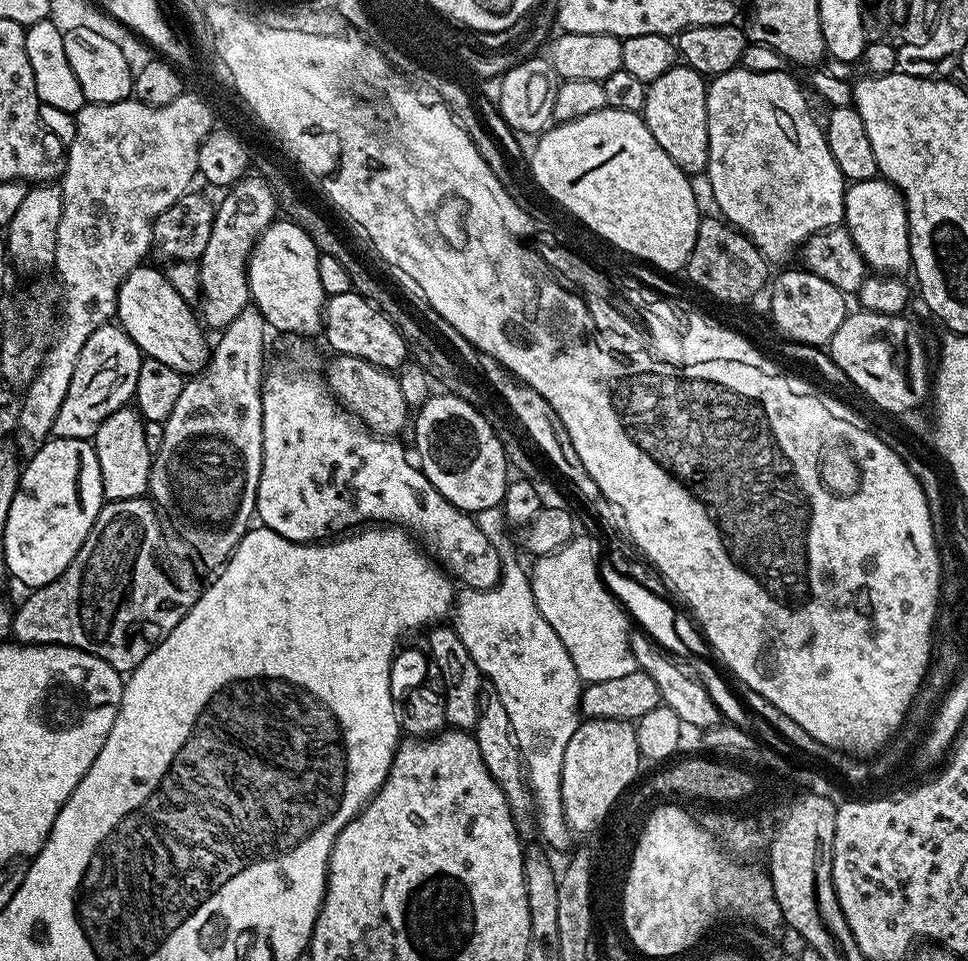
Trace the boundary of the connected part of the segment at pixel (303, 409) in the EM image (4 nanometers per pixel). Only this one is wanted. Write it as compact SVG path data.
M292 342L296 344L288 344L284 348L284 353L277 358L276 361L267 365L264 374L264 385L262 386L262 446L264 447L264 465L260 471L260 481L258 482L258 490L256 491L256 516L259 523L265 528L274 530L274 534L282 534L282 538L293 540L299 544L309 542L320 542L325 538L331 537L333 534L343 533L345 530L352 530L357 527L359 520L368 520L364 522L387 522L392 526L399 526L413 534L415 534L426 545L427 551L457 581L461 580L464 588L495 588L500 582L500 565L502 563L502 553L493 546L490 538L486 538L486 534L482 534L482 530L476 525L475 519L469 513L456 509L454 505L446 500L430 484L426 474L415 463L412 464L404 457L404 448L396 438L385 438L383 436L375 436L374 433L367 431L361 420L352 415L347 408L341 406L336 397L332 395L325 377L320 376L314 369L319 366L320 360L316 357L316 352L311 348L308 342Z

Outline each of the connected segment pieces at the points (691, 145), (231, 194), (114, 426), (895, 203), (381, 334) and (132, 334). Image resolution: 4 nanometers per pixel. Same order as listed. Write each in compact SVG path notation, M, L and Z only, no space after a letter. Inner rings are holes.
M684 62L666 70L662 78L648 85L646 106L642 113L646 126L650 134L654 134L654 142L658 142L658 146L674 158L677 166L689 174L703 173L708 166L707 97L705 77Z
M259 174L245 175L223 193L224 201L216 204L214 226L206 250L202 250L200 265L200 299L198 312L209 329L223 330L248 303L248 259L256 239L277 219L276 196L271 186Z
M125 406L110 414L110 418L98 426L94 447L98 454L98 466L102 470L105 501L129 500L147 493L153 455L146 446L145 423L144 417L135 407Z
M883 178L849 183L844 193L844 224L865 264L876 274L904 274L912 267L908 249L908 211L904 195Z
M351 291L327 297L324 306L322 336L328 339L333 353L362 358L379 368L399 370L410 356L408 343L394 326L394 322L390 322L386 314L378 311L376 305L359 292Z
M148 267L134 269L122 282L116 299L115 319L119 327L139 346L147 359L166 362L166 366L174 366L174 370L182 374L203 372L208 365L210 340L208 344L204 337L205 329L193 305L187 304L182 294L170 286L167 275L161 269L159 272L156 268Z

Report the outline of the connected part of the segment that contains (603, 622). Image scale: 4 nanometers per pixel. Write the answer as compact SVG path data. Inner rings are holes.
M573 535L571 542L550 554L535 557L530 583L542 618L562 638L566 654L574 661L574 670L578 670L581 681L593 684L623 678L637 671L637 666L632 653L633 629L628 628L630 617L600 575L602 544L600 548L594 537L580 535Z

